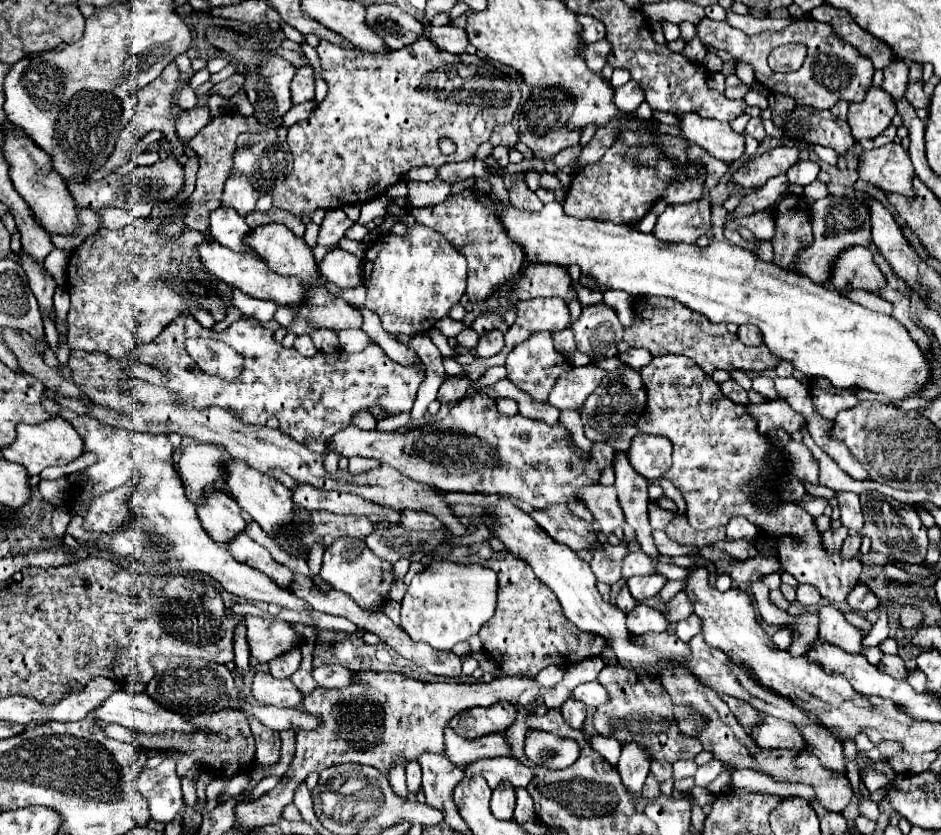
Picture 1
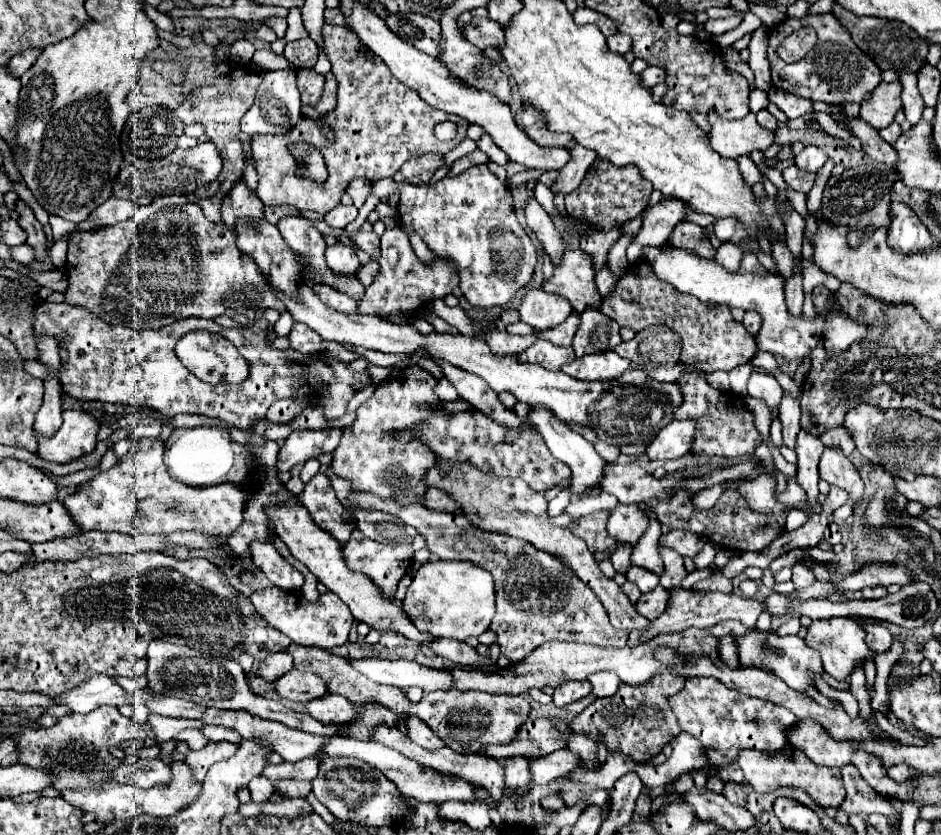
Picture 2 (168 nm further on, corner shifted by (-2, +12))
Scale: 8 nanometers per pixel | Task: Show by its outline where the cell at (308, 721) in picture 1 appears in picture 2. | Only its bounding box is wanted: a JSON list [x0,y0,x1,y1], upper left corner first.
[304,694,356,724]

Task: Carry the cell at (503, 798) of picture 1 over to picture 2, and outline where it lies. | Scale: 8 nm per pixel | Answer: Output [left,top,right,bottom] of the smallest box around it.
[500,756,530,790]

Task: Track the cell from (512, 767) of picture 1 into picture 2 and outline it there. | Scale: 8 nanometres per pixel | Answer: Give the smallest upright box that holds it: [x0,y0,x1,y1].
[530,750,578,784]

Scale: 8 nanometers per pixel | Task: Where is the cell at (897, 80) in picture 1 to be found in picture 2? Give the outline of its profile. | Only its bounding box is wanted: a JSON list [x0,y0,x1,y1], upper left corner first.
[898,70,924,124]

